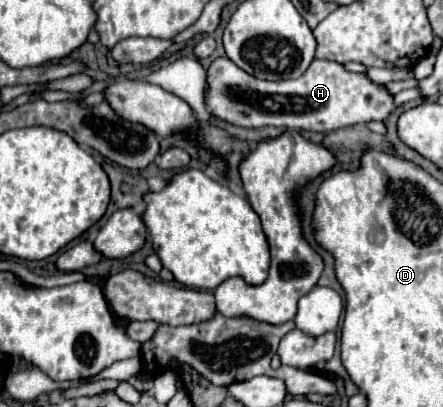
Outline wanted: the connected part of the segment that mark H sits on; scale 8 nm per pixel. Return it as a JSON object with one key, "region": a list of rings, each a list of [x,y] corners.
{"region":[[[229,57],[215,59],[209,67],[209,95],[207,95],[207,105],[211,111],[237,125],[237,127],[287,127],[287,129],[301,129],[301,131],[333,131],[333,129],[343,129],[343,127],[353,127],[369,121],[385,121],[397,105],[393,103],[393,95],[387,91],[385,85],[373,83],[365,73],[351,73],[347,71],[341,63],[337,61],[321,61],[315,59],[309,69],[299,77],[299,79],[289,79],[289,81],[263,81],[257,79],[243,69],[239,69]]]}

